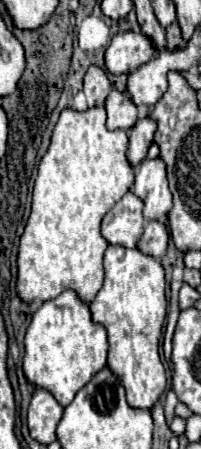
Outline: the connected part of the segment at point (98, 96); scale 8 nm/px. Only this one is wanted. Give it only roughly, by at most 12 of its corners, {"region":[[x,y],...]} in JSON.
{"region":[[90,66],[84,76],[88,108],[104,106],[110,94],[106,72]]}

